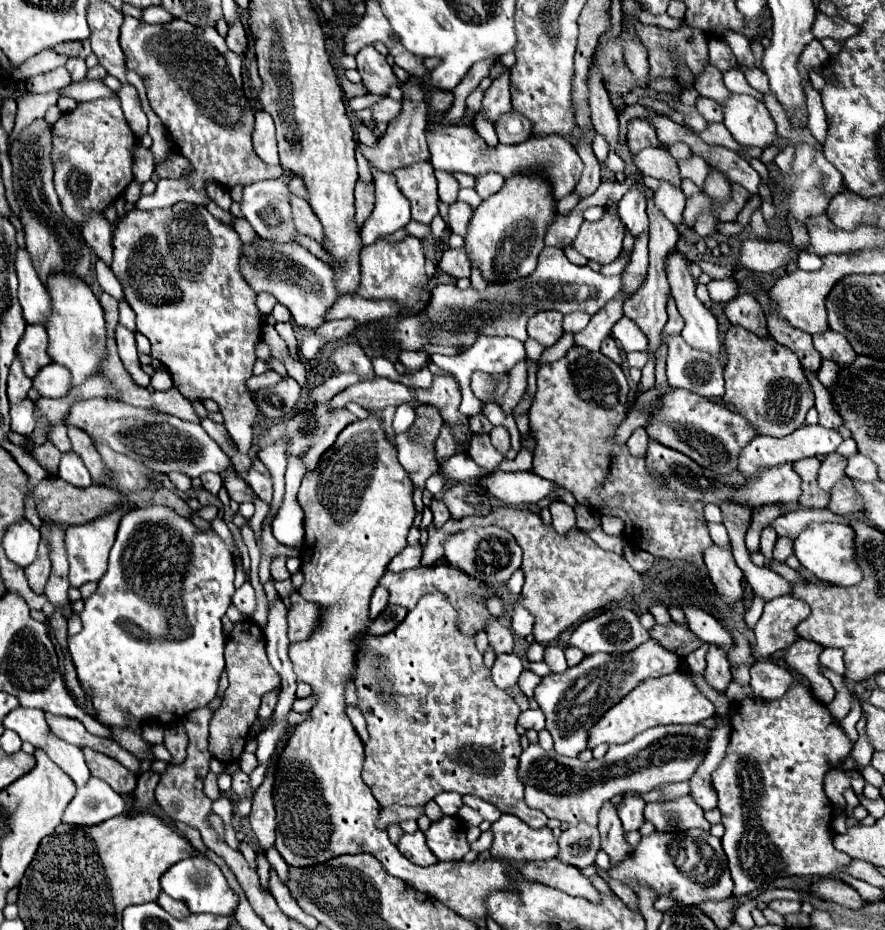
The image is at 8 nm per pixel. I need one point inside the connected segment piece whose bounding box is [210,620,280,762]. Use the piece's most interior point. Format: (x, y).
(246, 657)

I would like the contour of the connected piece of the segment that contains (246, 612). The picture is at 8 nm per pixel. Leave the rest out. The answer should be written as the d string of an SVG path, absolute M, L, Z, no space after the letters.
M244 582L232 596L232 604L240 610L242 616L250 618L256 610L256 594L254 594L254 588L250 586L250 582Z

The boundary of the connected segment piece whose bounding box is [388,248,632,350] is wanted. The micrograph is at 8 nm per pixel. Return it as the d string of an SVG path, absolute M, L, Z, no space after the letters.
M544 248L540 252L534 274L526 276L524 280L488 284L484 292L478 292L474 288L460 290L454 284L440 284L432 288L432 298L426 310L400 318L396 326L388 332L388 336L398 342L402 350L420 350L424 344L470 348L478 332L484 332L488 336L512 336L524 342L526 322L532 314L540 310L558 310L562 314L580 310L596 314L610 300L620 296L624 302L628 302L632 296L624 292L624 274L604 276L588 266L572 264L560 248Z

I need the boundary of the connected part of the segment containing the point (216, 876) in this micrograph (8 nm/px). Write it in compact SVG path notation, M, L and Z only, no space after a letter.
M194 854L188 860L180 860L178 864L174 864L172 868L168 868L162 874L162 890L174 898L174 900L182 900L186 902L186 906L194 912L194 914L230 914L238 902L236 892L228 886L224 874L220 872L220 868L206 856L202 854Z

